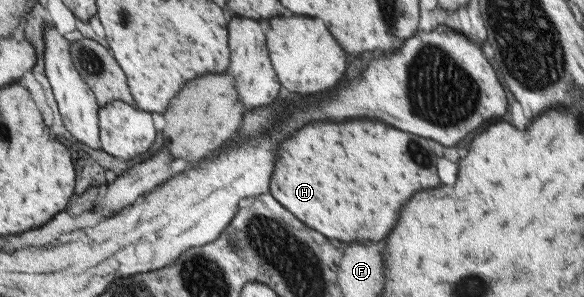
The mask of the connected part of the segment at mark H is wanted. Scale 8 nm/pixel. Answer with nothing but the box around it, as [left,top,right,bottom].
[268,119,442,241]

